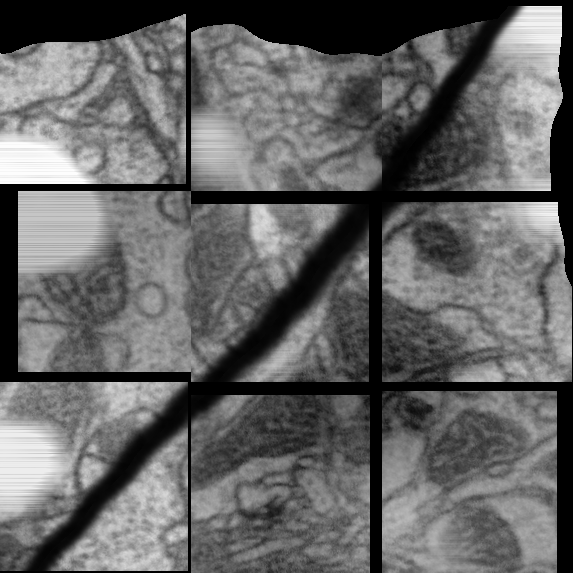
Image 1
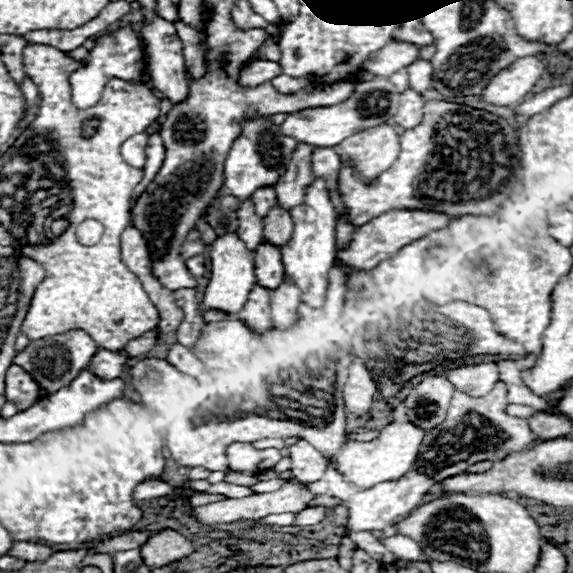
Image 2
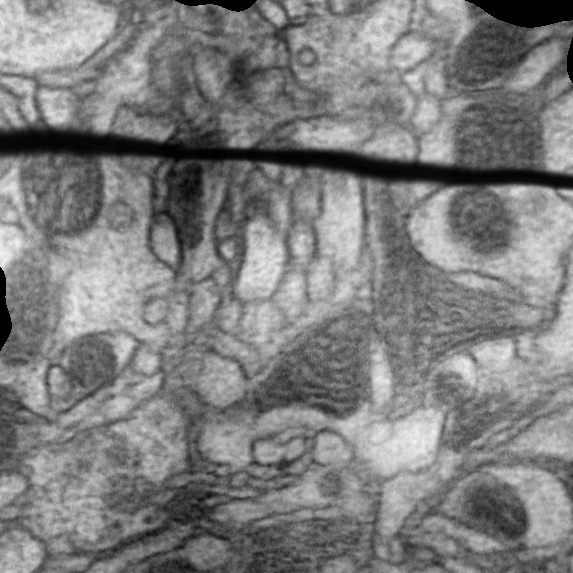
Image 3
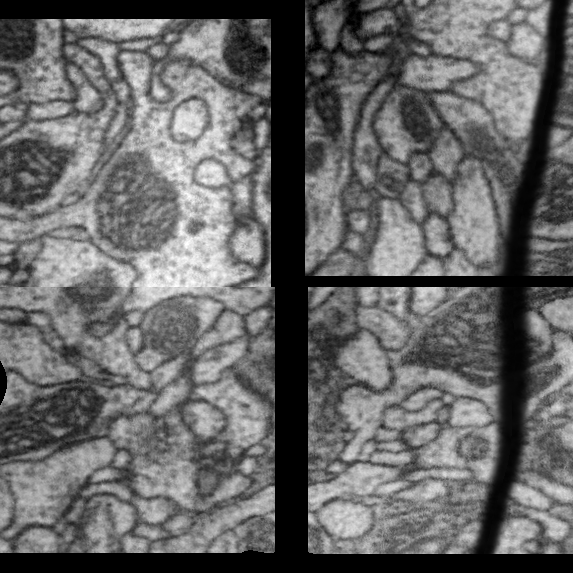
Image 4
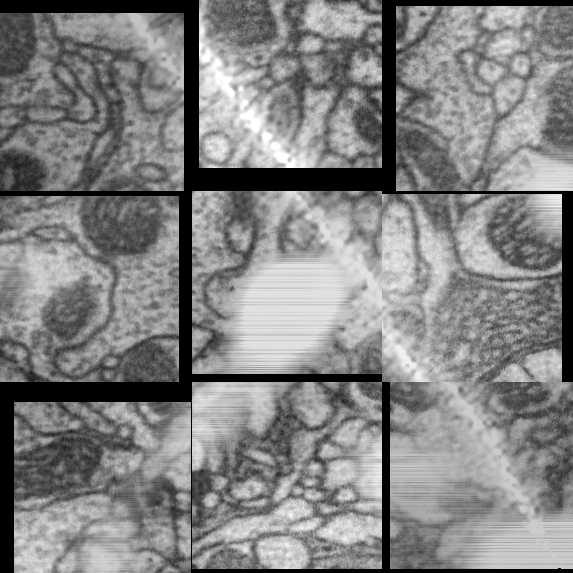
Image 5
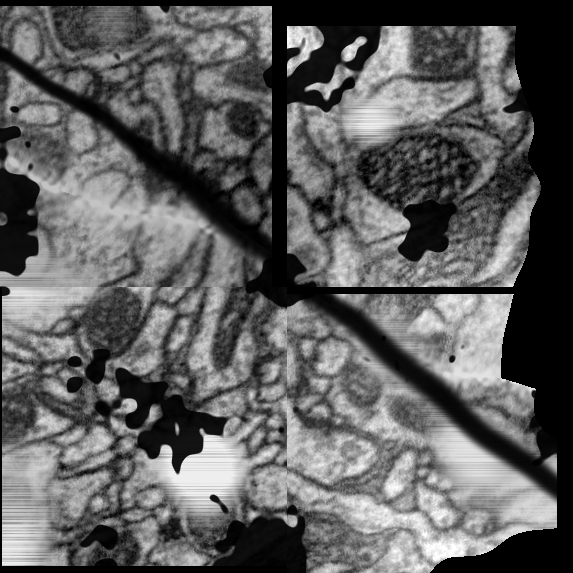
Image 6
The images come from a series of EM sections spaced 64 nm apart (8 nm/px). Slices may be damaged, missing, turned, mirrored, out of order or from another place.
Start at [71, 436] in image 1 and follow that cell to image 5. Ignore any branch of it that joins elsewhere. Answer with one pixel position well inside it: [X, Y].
[57, 297]

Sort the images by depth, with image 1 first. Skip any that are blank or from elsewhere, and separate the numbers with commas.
1, 2, 3, 4, 5, 6

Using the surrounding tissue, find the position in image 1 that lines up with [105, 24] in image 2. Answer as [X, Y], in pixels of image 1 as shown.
[99, 88]

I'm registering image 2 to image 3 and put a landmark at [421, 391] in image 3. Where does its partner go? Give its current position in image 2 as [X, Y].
[399, 417]

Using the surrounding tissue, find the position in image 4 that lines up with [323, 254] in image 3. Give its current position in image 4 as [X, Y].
[458, 240]

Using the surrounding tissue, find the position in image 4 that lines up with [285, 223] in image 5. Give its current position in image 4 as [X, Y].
[338, 206]

